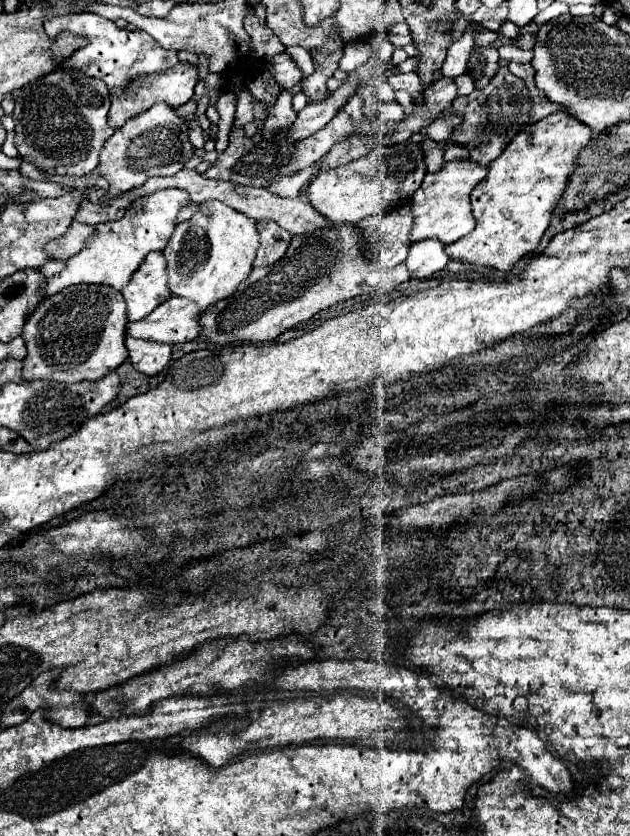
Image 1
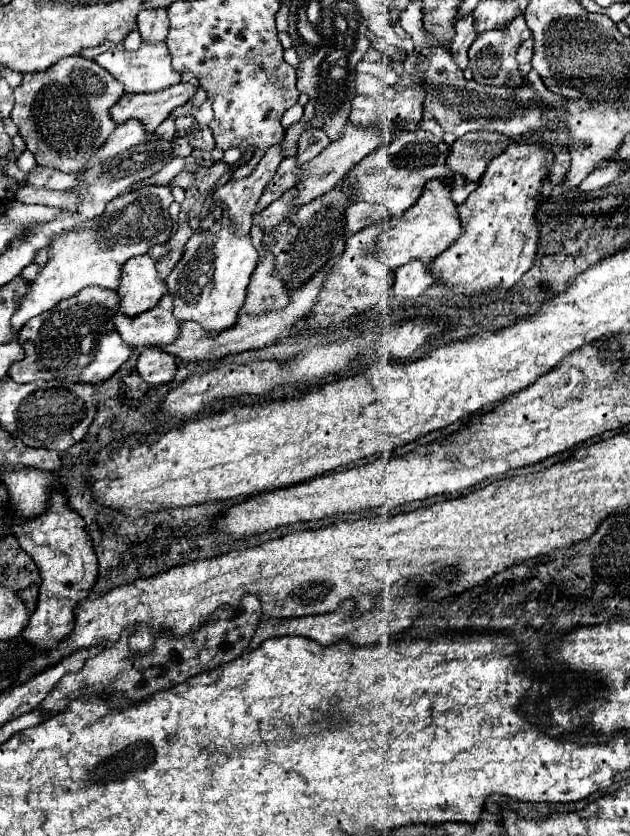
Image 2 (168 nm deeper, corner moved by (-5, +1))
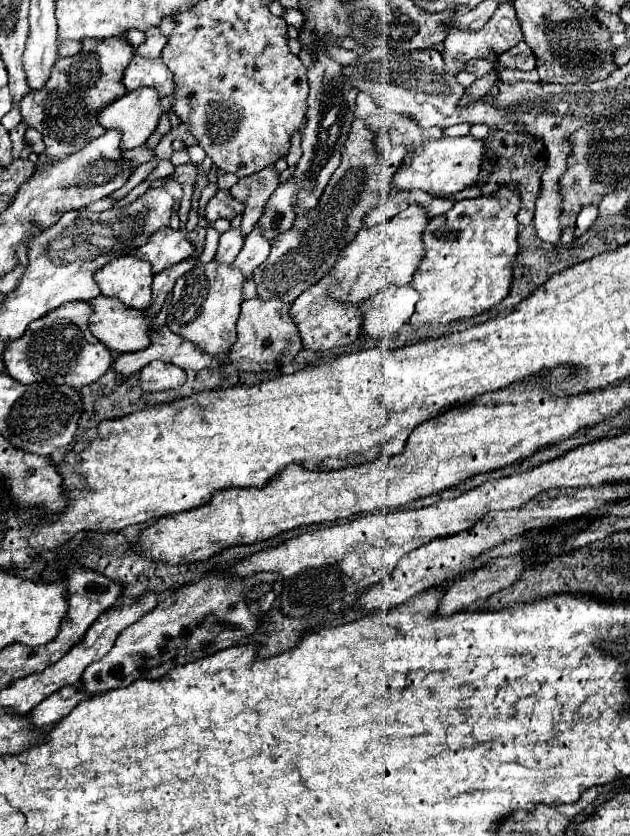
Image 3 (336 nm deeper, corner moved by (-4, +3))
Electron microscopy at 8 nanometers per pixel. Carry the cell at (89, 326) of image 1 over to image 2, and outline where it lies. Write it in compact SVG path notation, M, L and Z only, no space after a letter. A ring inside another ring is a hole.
M91 286L81 290L77 296L59 302L51 312L31 318L17 336L17 342L25 350L25 358L11 364L9 378L19 384L35 380L61 380L97 386L105 382L123 362L127 362L131 354L131 348L123 344L113 326L113 314L117 314L117 310L117 292Z

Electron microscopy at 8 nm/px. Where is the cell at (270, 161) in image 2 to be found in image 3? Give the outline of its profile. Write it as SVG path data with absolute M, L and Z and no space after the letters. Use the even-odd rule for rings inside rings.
M230 228L230 230L226 230L224 234L220 234L220 244L218 244L216 258L218 258L220 262L232 264L234 258L238 256L238 252L242 250L242 246L244 246L242 230L240 230L240 228Z

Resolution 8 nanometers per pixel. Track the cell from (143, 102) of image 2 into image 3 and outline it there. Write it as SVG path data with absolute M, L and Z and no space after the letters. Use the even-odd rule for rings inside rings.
M144 86L134 92L126 92L122 98L108 104L98 120L106 130L122 130L122 150L128 150L142 146L148 140L162 114L164 110L160 106L158 90Z

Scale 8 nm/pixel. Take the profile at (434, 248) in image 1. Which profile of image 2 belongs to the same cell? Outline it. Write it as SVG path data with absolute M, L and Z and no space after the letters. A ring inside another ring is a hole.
M411 260L409 264L397 268L395 284L393 284L393 302L391 302L391 308L399 308L403 304L413 302L433 282L435 282L435 278L429 272L429 264L425 264L421 260Z

